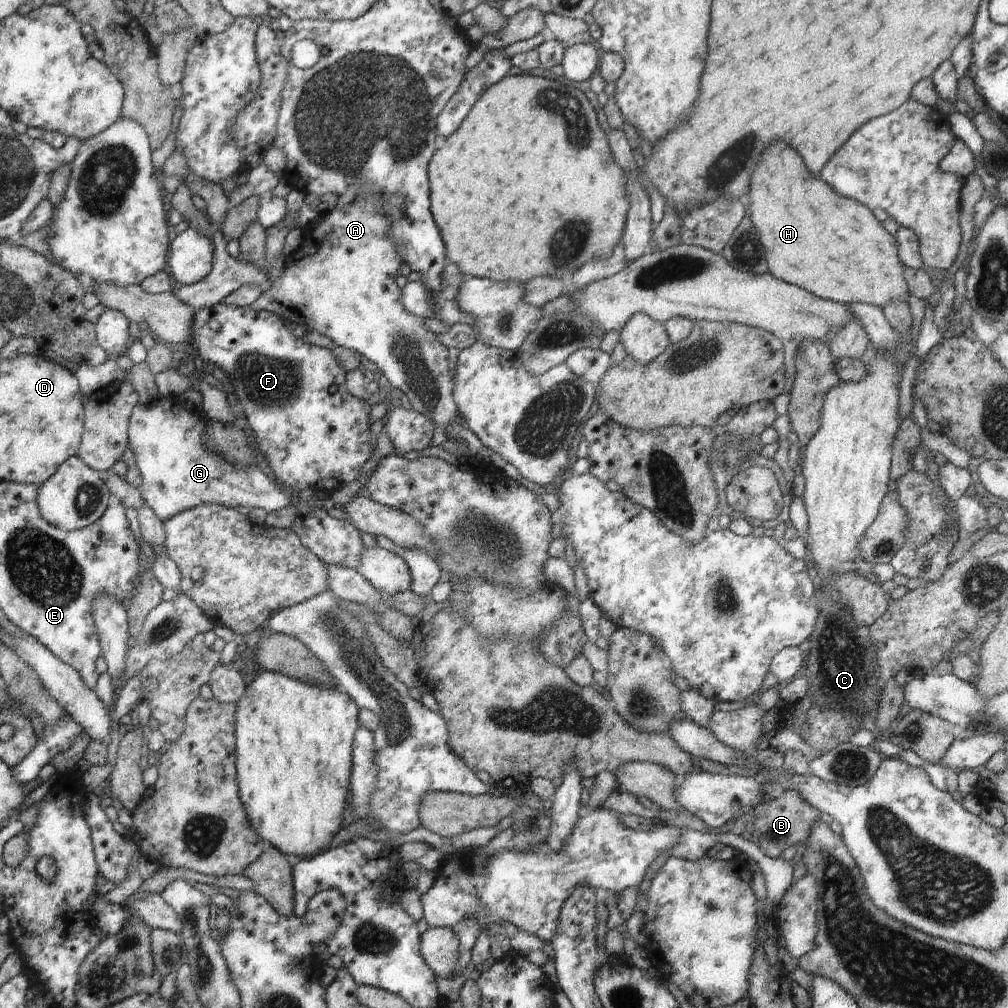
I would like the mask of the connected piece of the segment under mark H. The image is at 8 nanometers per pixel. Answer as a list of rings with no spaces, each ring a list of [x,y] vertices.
[[[776,142],[764,150],[764,156],[760,156],[750,180],[750,192],[746,192],[750,201],[747,214],[758,232],[768,271],[774,278],[842,305],[860,302],[882,309],[896,298],[898,302],[907,302],[909,290],[903,277],[905,266],[898,258],[896,237],[886,232],[870,208],[838,194],[819,176],[812,174],[800,156],[792,148],[784,146],[784,142]]]

